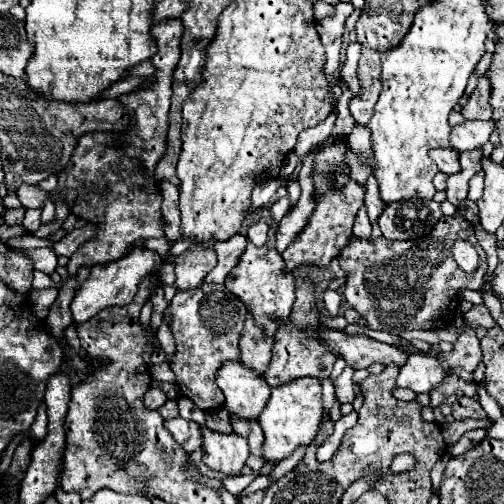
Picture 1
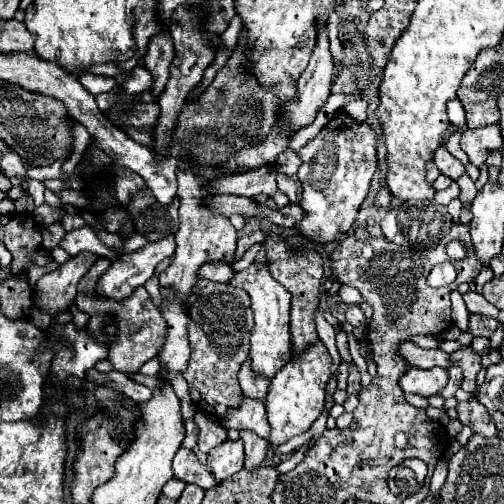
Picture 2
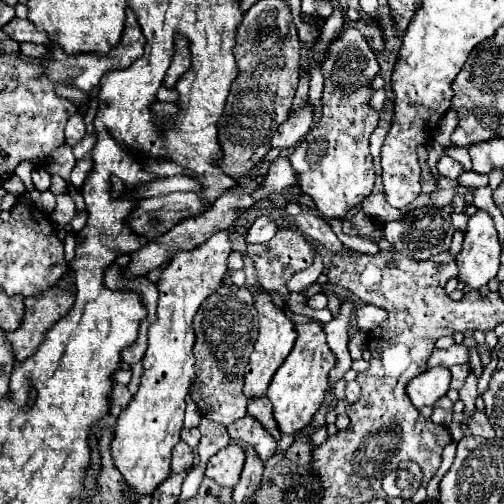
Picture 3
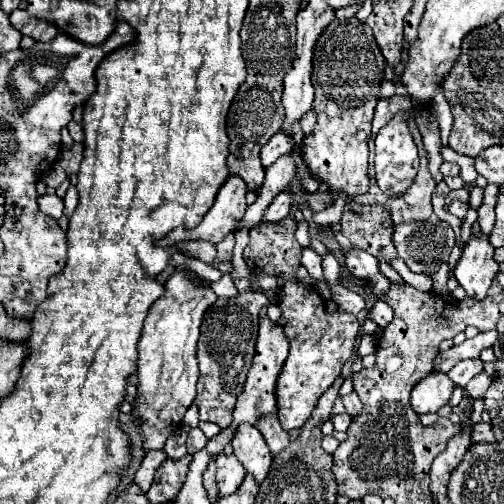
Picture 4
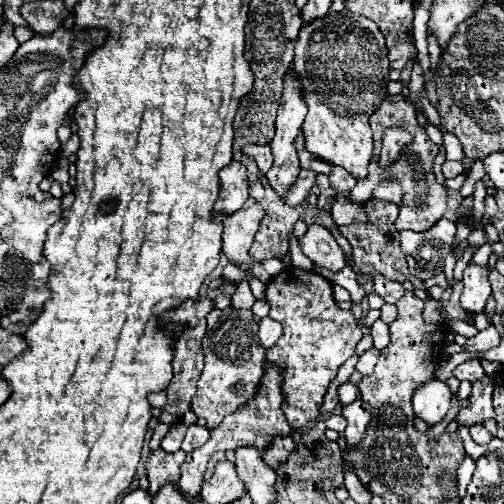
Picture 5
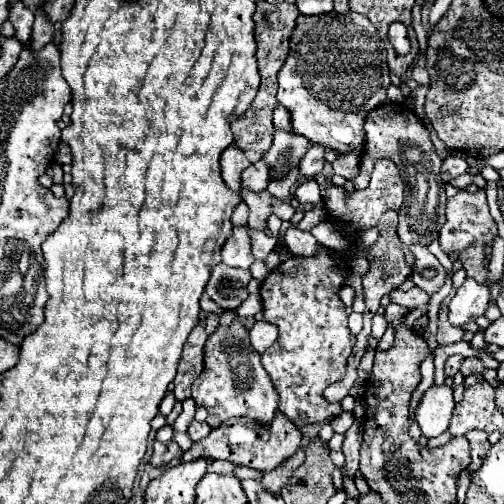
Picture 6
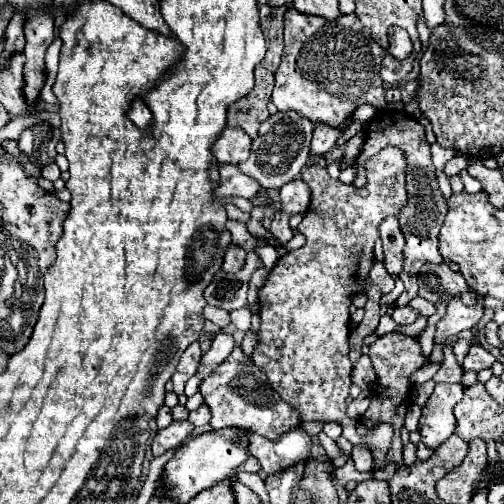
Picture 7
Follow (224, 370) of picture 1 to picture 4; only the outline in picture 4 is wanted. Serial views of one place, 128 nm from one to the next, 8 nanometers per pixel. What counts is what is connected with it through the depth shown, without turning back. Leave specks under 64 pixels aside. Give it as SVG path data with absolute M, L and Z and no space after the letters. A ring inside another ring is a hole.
M242 424L240 428L236 428L232 446L234 446L234 454L244 464L246 472L250 472L260 484L266 478L272 464L270 448L264 436L260 434L260 430L252 424Z

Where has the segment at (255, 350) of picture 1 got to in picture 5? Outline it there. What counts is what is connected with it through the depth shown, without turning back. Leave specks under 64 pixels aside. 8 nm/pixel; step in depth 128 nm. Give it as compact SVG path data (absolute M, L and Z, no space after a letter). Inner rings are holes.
M276 436L276 440L272 440L272 444L268 444L268 452L264 452L262 458L272 468L278 468L278 464L282 460L286 460L292 450L294 450L292 436Z

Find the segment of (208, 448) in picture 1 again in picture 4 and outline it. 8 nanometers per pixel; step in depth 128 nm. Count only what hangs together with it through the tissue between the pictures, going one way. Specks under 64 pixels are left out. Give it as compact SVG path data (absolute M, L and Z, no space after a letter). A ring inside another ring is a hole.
M218 454L216 458L216 482L218 482L218 490L220 490L220 496L226 496L226 494L232 494L238 490L238 486L242 484L246 472L244 472L244 466L236 460L234 454L226 456L226 454Z

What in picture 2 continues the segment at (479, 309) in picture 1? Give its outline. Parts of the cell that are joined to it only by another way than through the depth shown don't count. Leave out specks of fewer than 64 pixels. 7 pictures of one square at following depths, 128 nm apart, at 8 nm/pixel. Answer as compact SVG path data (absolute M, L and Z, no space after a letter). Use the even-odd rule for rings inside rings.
M470 314L470 320L468 320L468 332L472 336L486 336L490 338L496 330L498 322L492 318L492 316L482 316L482 314Z

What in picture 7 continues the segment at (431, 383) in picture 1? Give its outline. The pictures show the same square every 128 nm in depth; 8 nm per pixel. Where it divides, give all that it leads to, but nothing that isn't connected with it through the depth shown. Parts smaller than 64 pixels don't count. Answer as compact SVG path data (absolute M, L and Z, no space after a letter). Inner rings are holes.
M436 384L432 396L422 408L422 418L418 424L422 442L426 446L438 448L444 440L448 440L454 434L454 406L462 396L464 388L460 384Z

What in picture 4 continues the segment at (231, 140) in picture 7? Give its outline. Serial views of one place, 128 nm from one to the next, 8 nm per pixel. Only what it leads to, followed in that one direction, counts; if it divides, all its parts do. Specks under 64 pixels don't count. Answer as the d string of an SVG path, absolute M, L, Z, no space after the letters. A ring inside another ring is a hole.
M230 176L226 184L220 188L214 206L208 210L204 220L196 228L174 228L160 246L168 244L180 244L180 240L206 240L212 244L218 244L224 240L232 228L240 222L240 216L246 212L246 184L240 176Z

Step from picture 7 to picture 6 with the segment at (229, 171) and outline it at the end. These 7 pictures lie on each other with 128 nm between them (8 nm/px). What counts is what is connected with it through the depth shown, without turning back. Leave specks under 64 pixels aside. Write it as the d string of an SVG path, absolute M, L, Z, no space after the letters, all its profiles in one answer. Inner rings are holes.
M258 160L254 164L250 164L244 174L242 174L242 182L246 188L250 190L264 190L268 186L268 164L264 164L264 160Z

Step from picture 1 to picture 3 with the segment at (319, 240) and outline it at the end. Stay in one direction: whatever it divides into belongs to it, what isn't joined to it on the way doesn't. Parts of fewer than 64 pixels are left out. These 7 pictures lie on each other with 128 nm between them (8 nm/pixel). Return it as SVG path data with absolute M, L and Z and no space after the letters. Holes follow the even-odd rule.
M356 28L342 30L332 42L324 62L326 84L322 94L322 116L290 154L298 184L302 192L314 200L322 220L344 220L346 214L362 204L372 192L376 174L368 138L378 126L380 114L368 106L372 98L368 82L376 74L378 62L362 32Z

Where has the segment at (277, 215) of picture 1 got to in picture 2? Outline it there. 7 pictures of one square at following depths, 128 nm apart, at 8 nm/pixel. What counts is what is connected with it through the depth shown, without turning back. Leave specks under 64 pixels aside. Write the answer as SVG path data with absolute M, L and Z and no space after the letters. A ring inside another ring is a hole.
M260 168L254 172L238 174L228 180L218 180L220 194L240 194L246 198L254 198L258 194L268 194L279 208L290 202L286 194L282 194L276 186L276 170L274 168Z

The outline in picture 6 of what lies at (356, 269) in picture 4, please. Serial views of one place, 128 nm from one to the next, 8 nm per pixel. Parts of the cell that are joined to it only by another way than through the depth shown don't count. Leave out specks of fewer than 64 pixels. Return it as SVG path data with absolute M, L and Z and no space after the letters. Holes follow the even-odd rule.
M410 288L410 290L392 290L390 292L390 300L400 304L400 306L406 306L406 308L420 308L428 302L428 294L422 290L422 288Z

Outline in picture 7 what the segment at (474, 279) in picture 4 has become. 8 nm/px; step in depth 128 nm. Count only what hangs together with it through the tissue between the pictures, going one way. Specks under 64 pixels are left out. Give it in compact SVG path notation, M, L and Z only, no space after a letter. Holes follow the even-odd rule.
M476 296L476 300L480 300L480 304L472 304L472 306L466 306L462 300L450 300L444 318L436 324L434 340L438 344L444 344L456 332L470 330L480 322L484 314L484 296Z

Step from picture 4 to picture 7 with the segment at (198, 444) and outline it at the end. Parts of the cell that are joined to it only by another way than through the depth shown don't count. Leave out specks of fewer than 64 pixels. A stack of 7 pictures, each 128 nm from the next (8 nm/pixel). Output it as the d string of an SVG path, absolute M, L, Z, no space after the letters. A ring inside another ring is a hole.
M202 404L198 410L194 410L194 412L190 412L190 424L194 424L196 428L202 428L208 420L210 420L210 410L208 410L208 406L206 404Z

